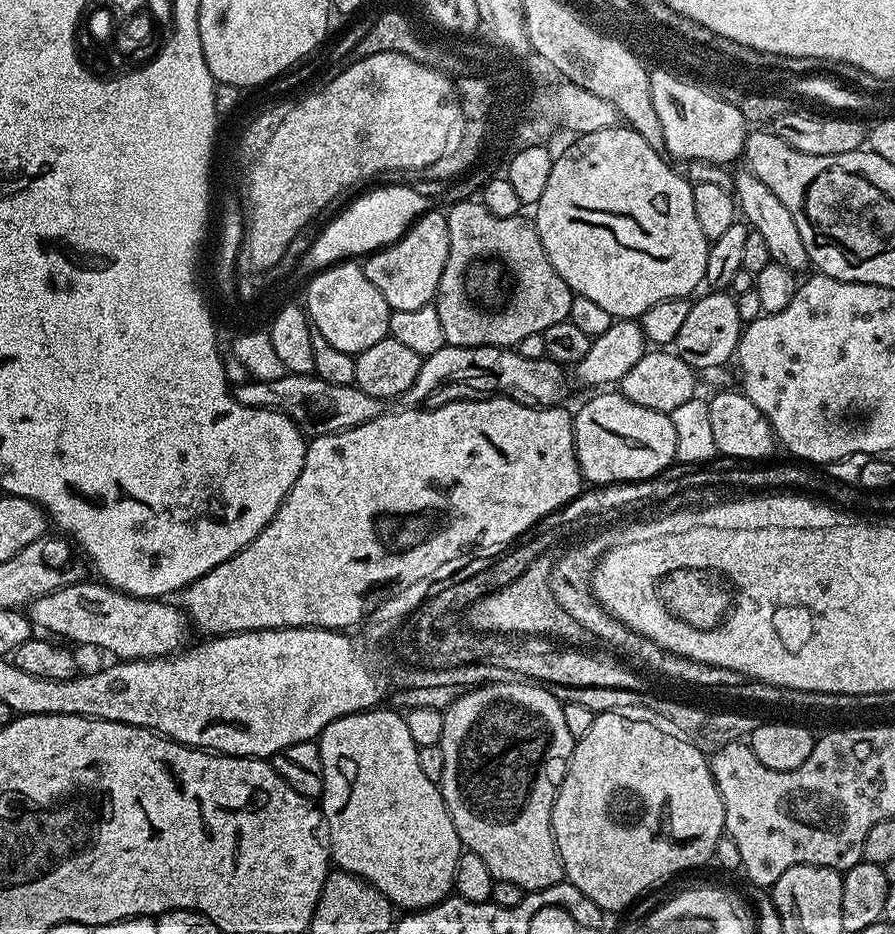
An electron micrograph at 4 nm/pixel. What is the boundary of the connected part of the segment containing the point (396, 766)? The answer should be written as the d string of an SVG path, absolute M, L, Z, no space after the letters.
M377 706L366 712L355 712L349 716L338 718L326 726L318 737L320 753L322 754L322 774L324 775L324 793L318 798L318 807L322 813L322 824L326 829L326 847L330 853L330 860L341 872L349 872L372 884L386 899L400 910L419 910L432 908L441 900L447 900L456 883L456 867L460 861L462 845L458 838L458 830L454 830L454 822L444 805L444 796L437 784L430 782L426 774L422 774L422 766L418 763L418 748L410 736L405 717L399 711L389 707Z

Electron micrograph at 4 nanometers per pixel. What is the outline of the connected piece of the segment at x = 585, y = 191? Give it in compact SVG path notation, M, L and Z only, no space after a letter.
M617 126L606 130L598 130L597 132L585 132L579 138L573 140L576 141L561 156L559 153L553 159L550 182L546 182L546 191L542 193L539 202L534 205L536 233L540 235L542 246L550 258L554 270L558 270L562 282L566 282L566 286L573 294L582 298L590 298L590 302L602 306L602 310L606 310L606 314L621 320L638 318L646 310L650 310L650 306L658 306L658 302L663 300L683 300L691 297L693 295L691 292L696 287L701 287L704 284L706 258L708 257L710 243L706 234L702 234L702 226L698 226L698 217L694 215L692 184L685 180L677 169L675 172L667 164L669 161L661 153L654 151L650 142L646 142L646 138L642 138L642 134L638 134L627 126Z

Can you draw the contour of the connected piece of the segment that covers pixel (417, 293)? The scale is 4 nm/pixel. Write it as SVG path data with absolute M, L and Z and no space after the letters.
M429 210L393 244L371 253L363 261L366 278L374 282L382 298L386 298L393 312L398 310L418 310L433 303L438 284L442 282L442 272L446 270L446 260L450 258L450 226L443 211Z

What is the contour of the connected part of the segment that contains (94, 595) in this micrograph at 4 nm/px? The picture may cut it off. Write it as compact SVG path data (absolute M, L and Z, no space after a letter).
M103 582L66 584L63 588L27 605L26 615L37 629L45 628L76 644L93 644L113 652L117 661L158 660L179 653L185 647L184 635L190 629L185 613L163 599L142 600L128 596Z

